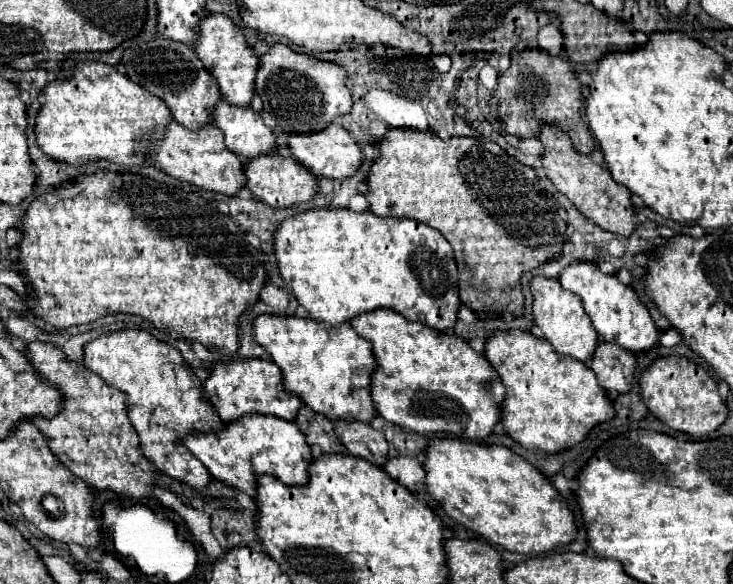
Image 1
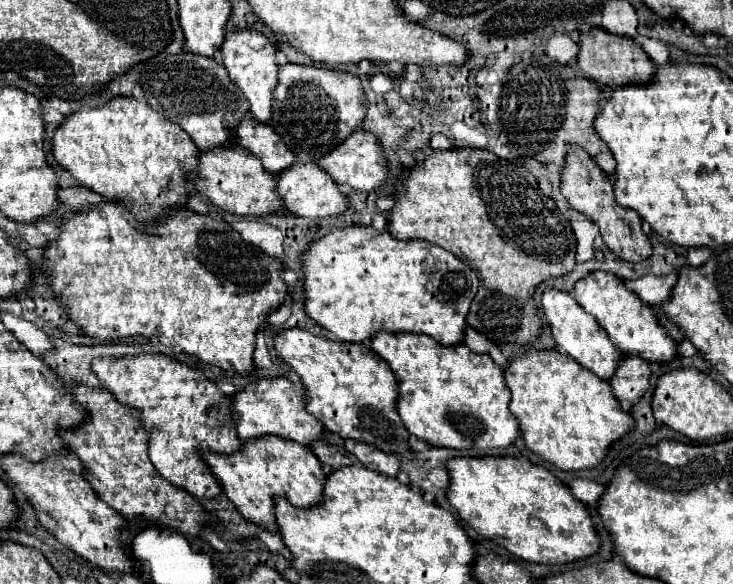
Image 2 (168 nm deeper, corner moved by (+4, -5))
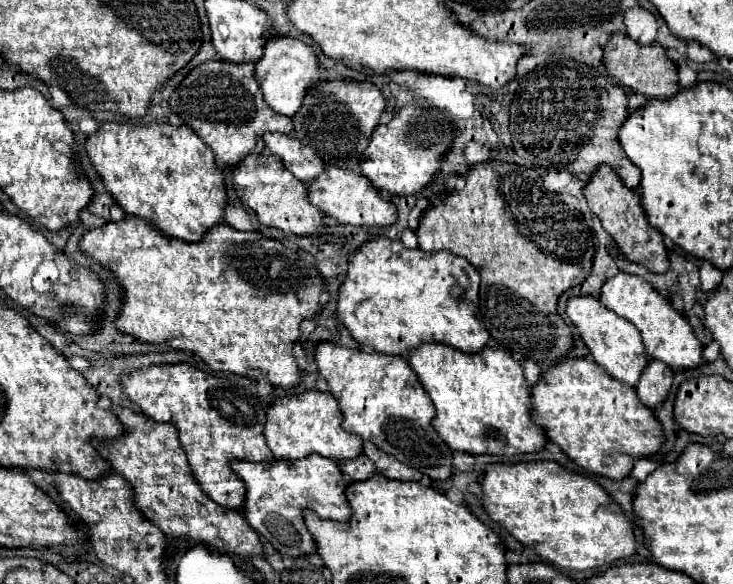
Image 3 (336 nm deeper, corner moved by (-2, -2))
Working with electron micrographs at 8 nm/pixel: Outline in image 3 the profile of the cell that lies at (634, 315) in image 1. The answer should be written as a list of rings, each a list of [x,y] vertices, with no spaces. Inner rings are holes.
[[[620,272],[618,276],[606,280],[606,284],[602,286],[600,300],[606,304],[606,308],[610,308],[618,316],[630,320],[640,330],[650,358],[660,360],[668,366],[676,366],[676,368],[698,368],[706,362],[702,356],[704,346],[694,336],[694,330],[688,324],[688,320],[678,310],[674,310],[672,304],[668,302],[668,298],[658,294],[654,290],[654,286],[650,282],[646,282],[644,278],[632,276],[628,272]]]

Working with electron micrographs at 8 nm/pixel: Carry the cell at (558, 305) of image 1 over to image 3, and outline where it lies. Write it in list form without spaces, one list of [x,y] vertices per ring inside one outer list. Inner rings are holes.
[[[594,296],[572,298],[568,302],[566,314],[570,316],[572,324],[580,332],[584,344],[590,348],[590,354],[594,356],[594,362],[600,364],[612,378],[616,378],[620,382],[626,382],[630,386],[636,386],[638,380],[640,380],[642,370],[650,362],[650,358],[646,354],[646,348],[644,348],[644,342],[642,342],[642,336],[640,336],[640,330],[636,330],[632,326],[632,322],[628,322],[626,318],[608,310]]]

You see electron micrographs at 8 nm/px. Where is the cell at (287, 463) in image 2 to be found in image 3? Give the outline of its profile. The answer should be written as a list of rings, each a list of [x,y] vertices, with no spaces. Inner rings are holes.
[[[308,456],[308,460],[300,460],[300,464],[284,464],[284,460],[276,460],[274,464],[264,462],[232,462],[232,470],[242,476],[246,482],[246,504],[244,504],[244,516],[248,524],[266,540],[270,542],[280,554],[286,554],[290,558],[302,558],[316,552],[316,542],[312,534],[308,532],[304,524],[304,510],[314,510],[320,518],[346,522],[350,520],[350,504],[346,500],[346,478],[342,470],[338,468],[336,460],[324,460],[322,456]]]

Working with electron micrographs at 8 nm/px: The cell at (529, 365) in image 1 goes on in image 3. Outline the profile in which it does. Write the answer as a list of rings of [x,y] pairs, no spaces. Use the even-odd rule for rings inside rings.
[[[588,358],[564,360],[540,376],[540,380],[532,386],[532,418],[540,426],[544,426],[548,440],[558,444],[562,452],[568,454],[580,468],[612,480],[622,480],[630,476],[634,462],[638,458],[650,458],[658,454],[666,440],[660,420],[648,406],[640,402],[636,390],[612,378],[604,368]]]

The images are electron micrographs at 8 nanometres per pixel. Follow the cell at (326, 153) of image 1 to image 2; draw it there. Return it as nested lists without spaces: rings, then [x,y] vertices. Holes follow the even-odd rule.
[[[354,131],[346,141],[338,147],[316,159],[318,167],[326,171],[338,185],[346,185],[348,189],[356,191],[372,191],[384,185],[386,181],[386,155],[378,145],[378,139],[366,131]]]

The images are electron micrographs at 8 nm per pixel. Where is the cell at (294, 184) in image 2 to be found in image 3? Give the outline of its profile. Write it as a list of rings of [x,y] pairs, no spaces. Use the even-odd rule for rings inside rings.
[[[330,166],[324,174],[316,178],[316,182],[308,184],[310,200],[316,204],[324,214],[332,216],[340,224],[354,224],[354,226],[392,226],[398,222],[396,206],[380,194],[378,188],[370,184],[370,180],[362,172],[344,170]]]

